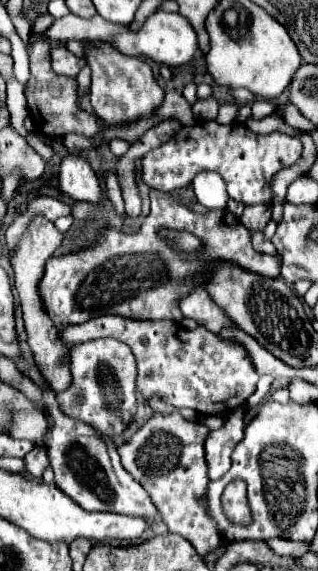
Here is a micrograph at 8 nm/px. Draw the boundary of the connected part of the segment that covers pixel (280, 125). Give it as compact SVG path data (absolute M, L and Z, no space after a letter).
M271 114L261 120L254 120L250 116L246 122L246 126L256 134L267 134L273 131L280 131L292 137L297 137L299 132L302 132L299 129L288 126L278 114Z

